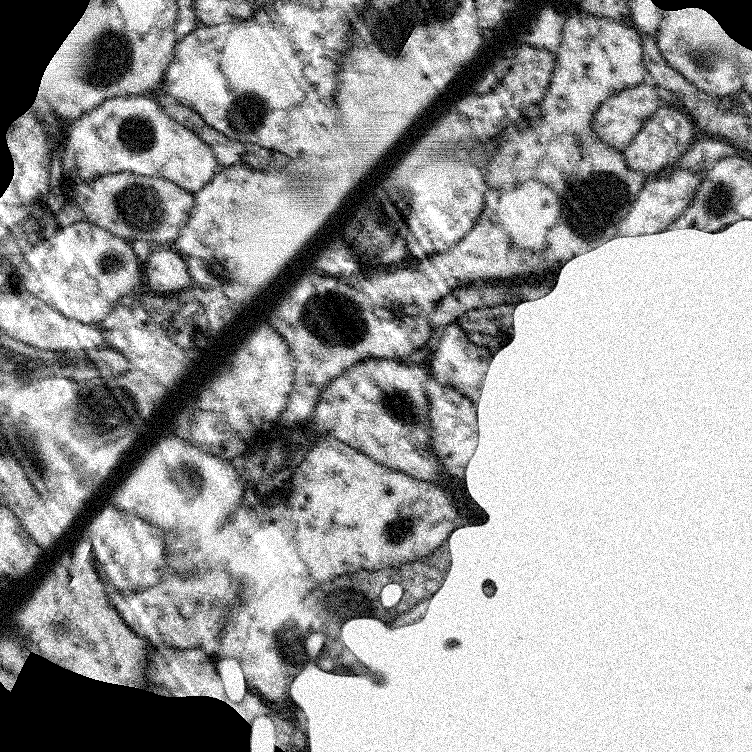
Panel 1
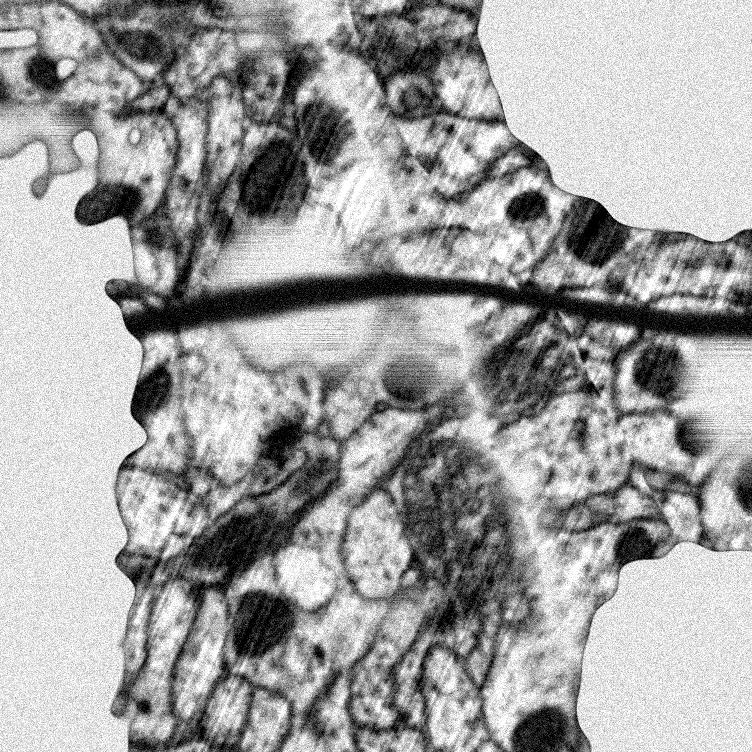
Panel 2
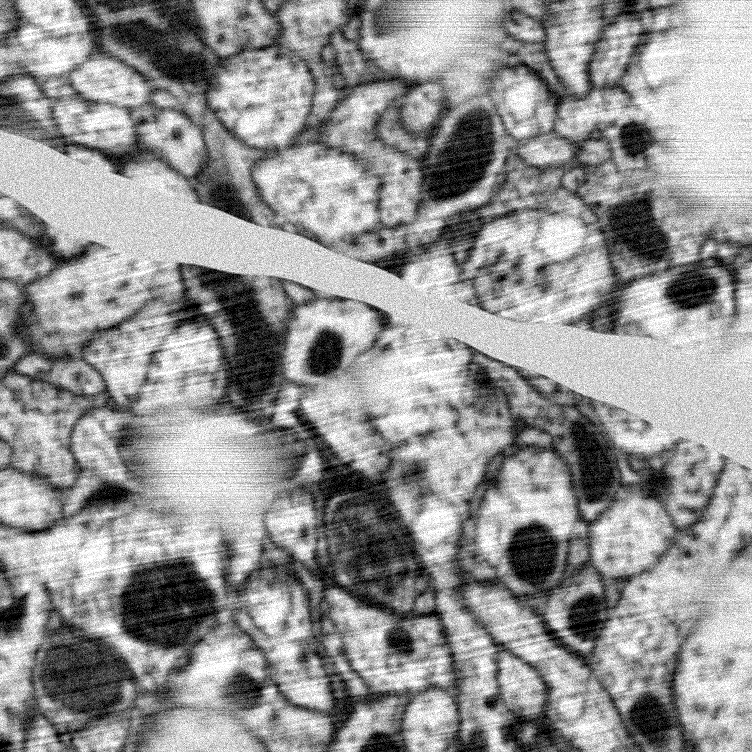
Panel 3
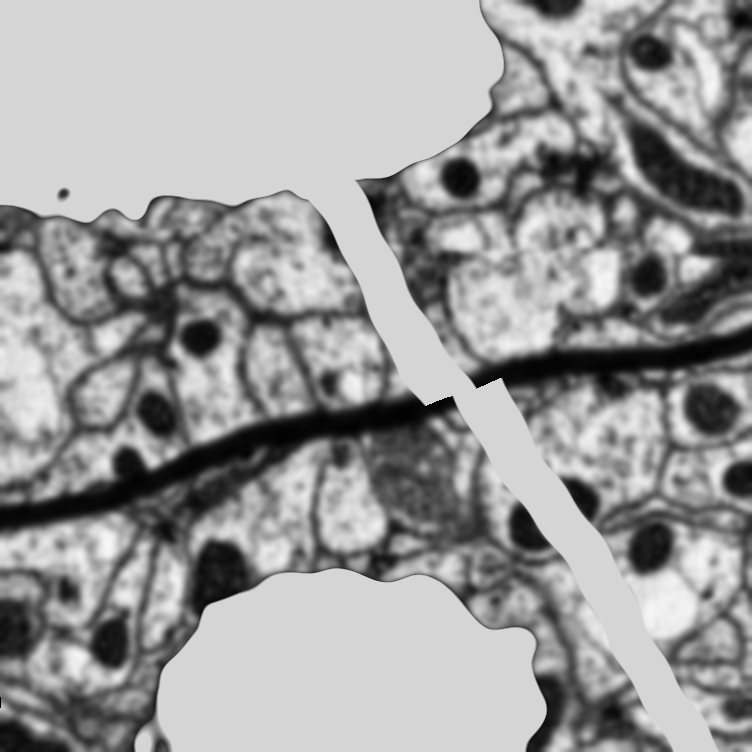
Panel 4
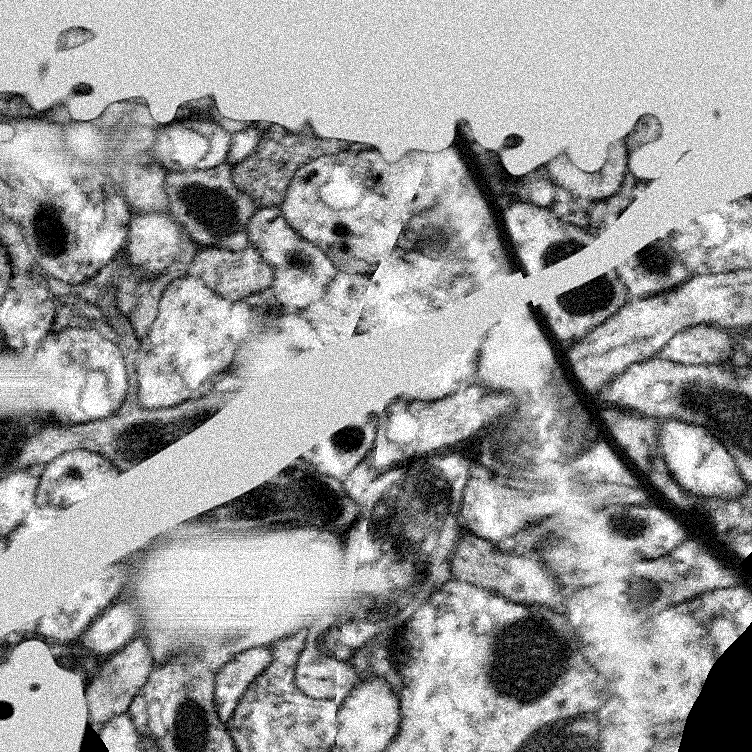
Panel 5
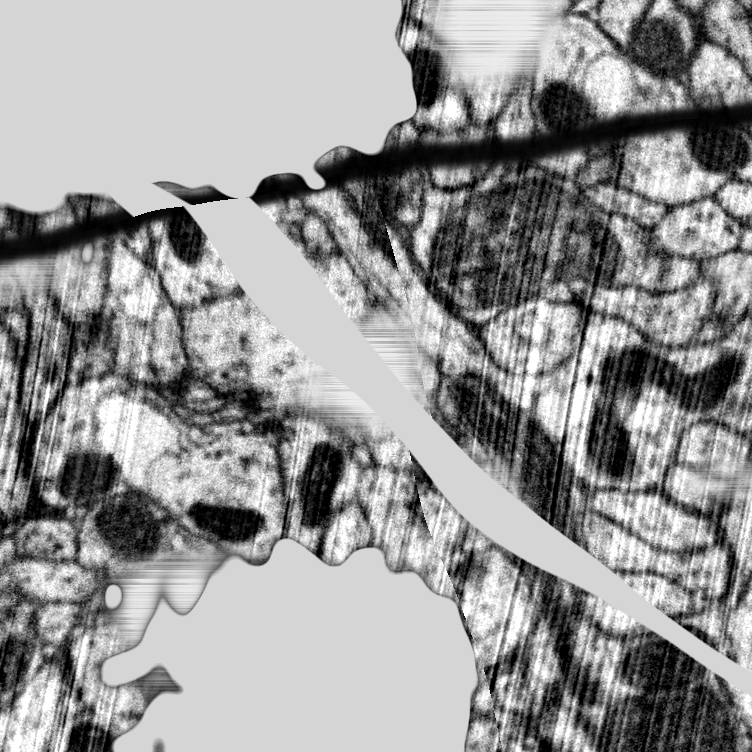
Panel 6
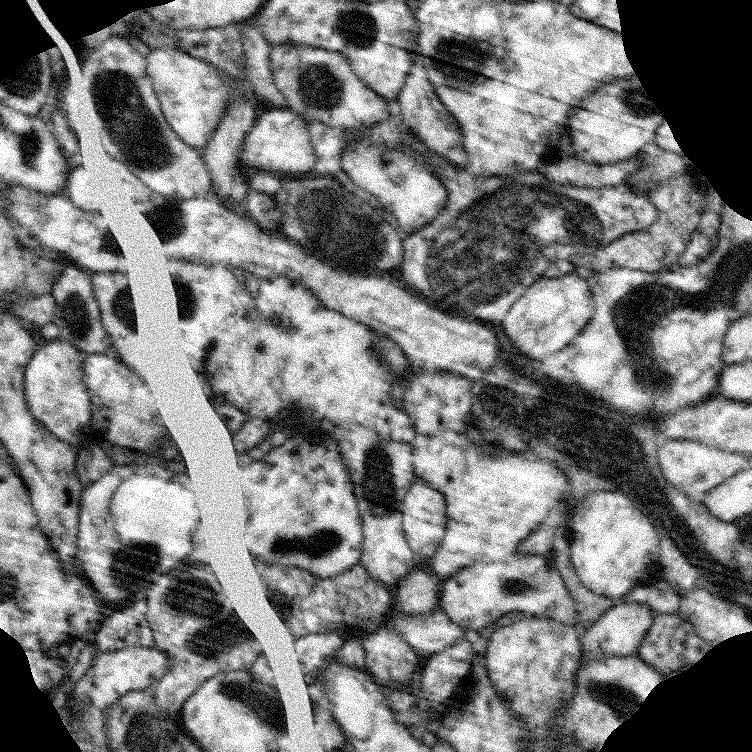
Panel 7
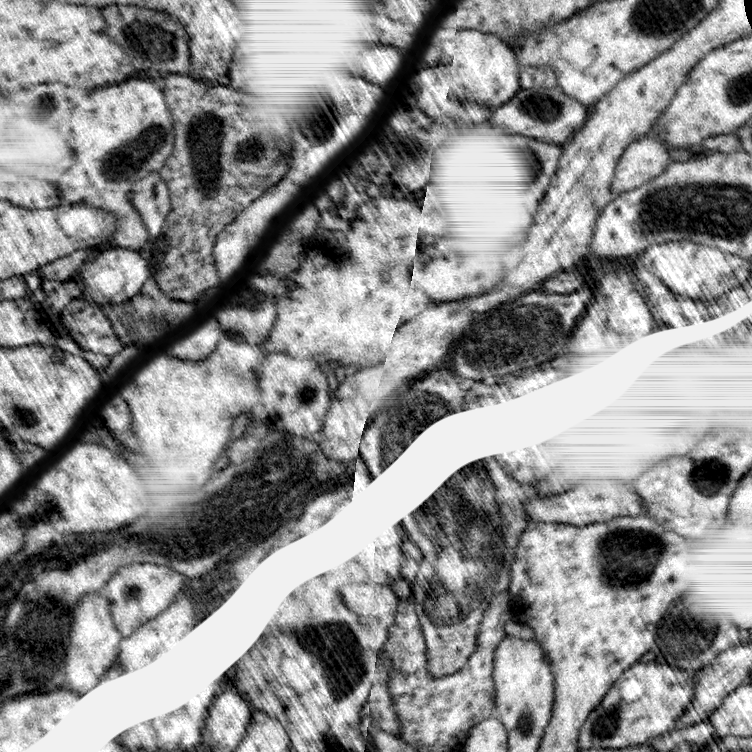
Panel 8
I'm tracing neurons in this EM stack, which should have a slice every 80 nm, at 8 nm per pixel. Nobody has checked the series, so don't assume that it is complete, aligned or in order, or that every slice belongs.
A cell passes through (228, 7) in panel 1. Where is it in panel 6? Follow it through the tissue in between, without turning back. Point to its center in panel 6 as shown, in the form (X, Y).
(624, 5)

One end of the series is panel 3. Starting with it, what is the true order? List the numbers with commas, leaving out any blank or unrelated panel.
3, 5, 8, 7, 6, 2, 1, 4

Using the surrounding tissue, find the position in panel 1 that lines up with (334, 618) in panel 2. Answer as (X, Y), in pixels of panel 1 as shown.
(518, 165)

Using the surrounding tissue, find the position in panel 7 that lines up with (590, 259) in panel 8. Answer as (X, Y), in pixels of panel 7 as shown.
(222, 197)

